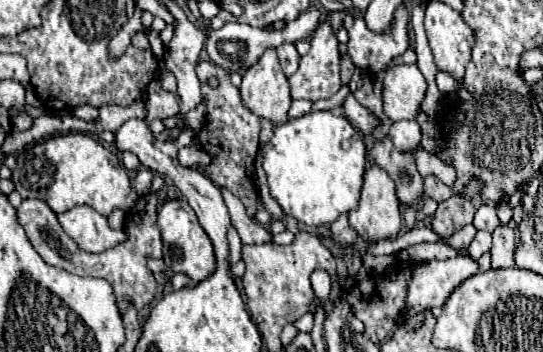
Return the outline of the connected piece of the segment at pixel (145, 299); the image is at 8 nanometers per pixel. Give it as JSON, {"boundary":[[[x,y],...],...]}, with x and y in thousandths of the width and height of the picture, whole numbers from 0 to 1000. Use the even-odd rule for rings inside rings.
{"boundary":[[[269,554],[258,560],[254,577],[232,605],[236,611],[236,634],[232,634],[232,668],[236,685],[184,719],[158,719],[151,707],[144,707],[144,696],[118,662],[118,651],[110,645],[103,605],[74,565],[44,565],[37,582],[37,599],[29,599],[37,639],[48,651],[48,668],[55,679],[55,690],[63,696],[63,707],[77,724],[77,736],[99,759],[114,759],[136,781],[151,781],[151,787],[188,787],[195,793],[214,832],[217,849],[217,872],[221,889],[228,889],[228,878],[236,872],[239,855],[250,861],[254,878],[262,878],[265,866],[273,866],[287,832],[287,798],[280,770],[269,759],[269,730],[298,733],[300,688],[295,679],[295,651],[287,639],[287,594],[291,594],[291,565],[287,554]]]}

